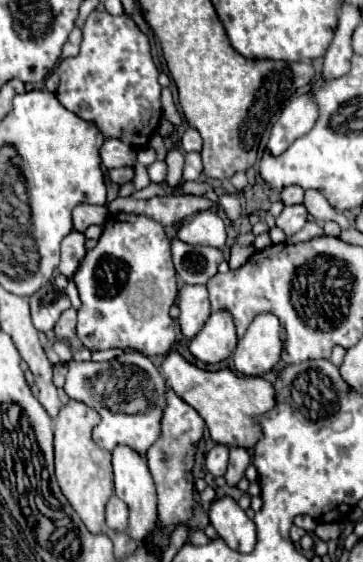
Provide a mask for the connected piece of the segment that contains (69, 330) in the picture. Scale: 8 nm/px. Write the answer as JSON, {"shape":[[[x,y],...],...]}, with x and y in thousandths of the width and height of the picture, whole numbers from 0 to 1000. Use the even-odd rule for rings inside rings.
{"shape":[[[204,546],[182,550],[165,560],[165,568],[149,582],[149,593],[154,593],[160,603],[198,603],[209,596],[209,550]]]}

